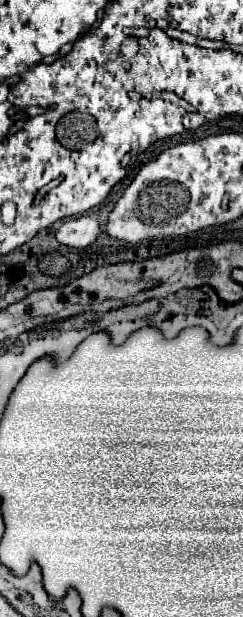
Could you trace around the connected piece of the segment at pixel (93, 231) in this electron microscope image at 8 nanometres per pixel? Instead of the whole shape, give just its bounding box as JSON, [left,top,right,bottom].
[57,216,99,248]

